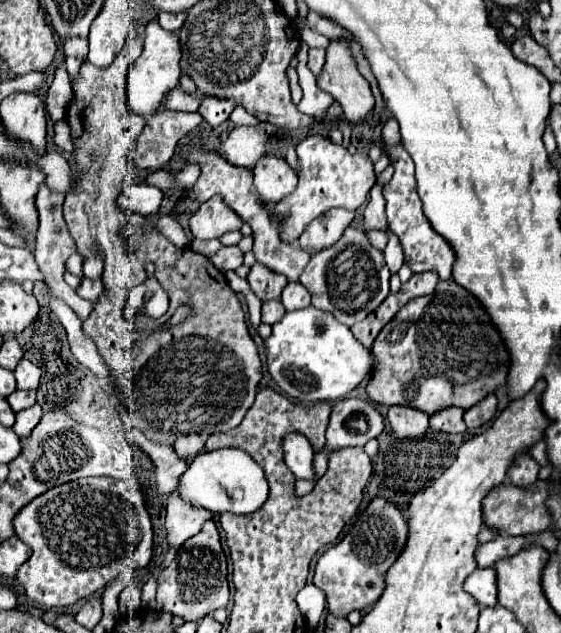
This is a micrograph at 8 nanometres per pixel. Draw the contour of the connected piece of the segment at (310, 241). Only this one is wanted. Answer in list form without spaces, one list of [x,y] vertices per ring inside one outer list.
[[[344,208],[328,210],[324,216],[316,218],[314,222],[310,222],[306,226],[302,236],[298,238],[300,248],[310,254],[316,254],[316,252],[336,244],[340,240],[340,236],[344,234],[344,230],[348,228],[348,224],[352,222],[352,218],[354,218],[354,212],[348,212]]]

